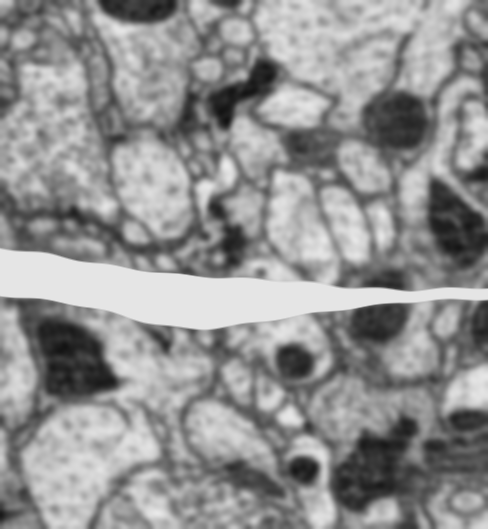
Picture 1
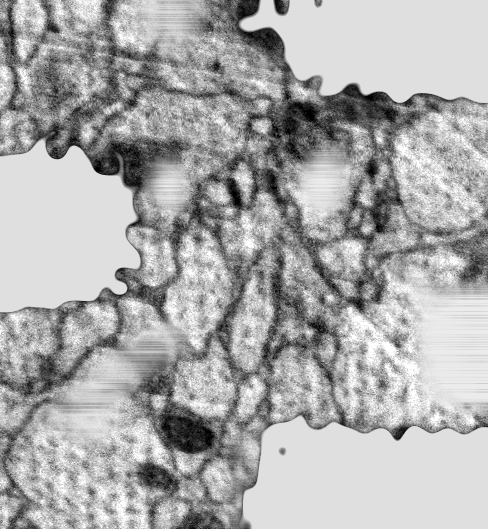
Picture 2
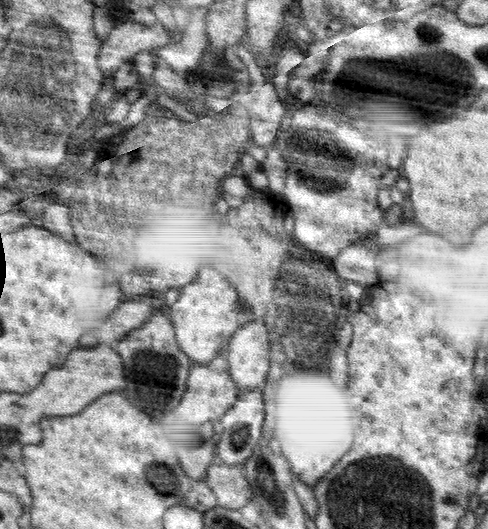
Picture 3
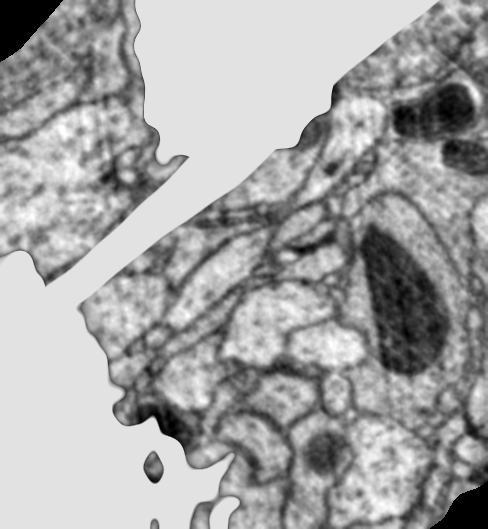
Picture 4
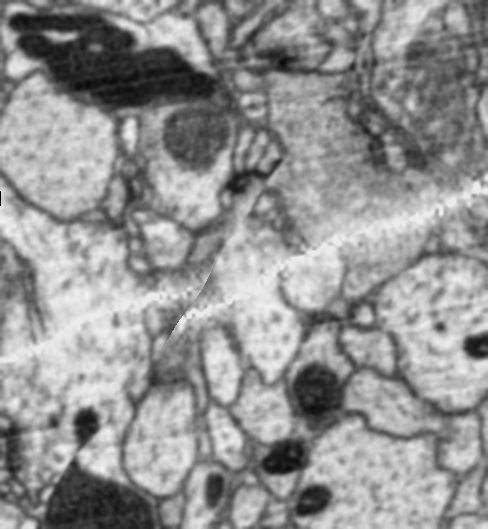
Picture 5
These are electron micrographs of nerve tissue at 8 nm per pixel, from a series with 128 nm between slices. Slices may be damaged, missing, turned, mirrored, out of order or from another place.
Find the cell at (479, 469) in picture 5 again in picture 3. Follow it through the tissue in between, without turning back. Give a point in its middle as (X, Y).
(5, 478)

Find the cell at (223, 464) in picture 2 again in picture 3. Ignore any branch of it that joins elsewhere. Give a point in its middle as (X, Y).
(229, 485)

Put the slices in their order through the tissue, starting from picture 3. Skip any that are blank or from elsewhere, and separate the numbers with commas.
3, 5, 2, 4, 1

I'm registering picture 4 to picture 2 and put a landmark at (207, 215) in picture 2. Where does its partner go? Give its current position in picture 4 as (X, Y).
(317, 278)

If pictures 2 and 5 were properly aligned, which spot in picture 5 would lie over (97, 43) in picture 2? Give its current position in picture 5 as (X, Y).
(389, 54)

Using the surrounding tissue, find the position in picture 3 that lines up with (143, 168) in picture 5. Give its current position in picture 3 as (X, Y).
(378, 183)

